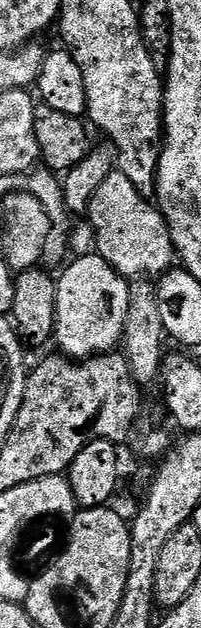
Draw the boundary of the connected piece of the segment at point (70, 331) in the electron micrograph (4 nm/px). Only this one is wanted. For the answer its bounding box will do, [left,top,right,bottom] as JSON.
[54,253,129,361]

